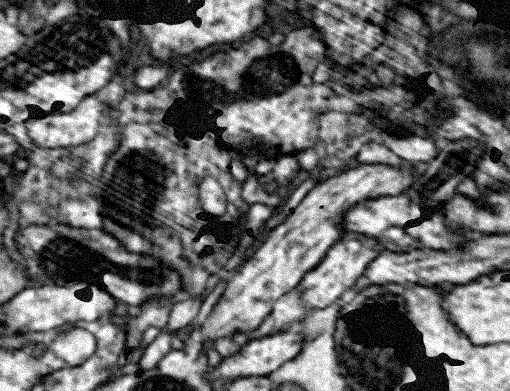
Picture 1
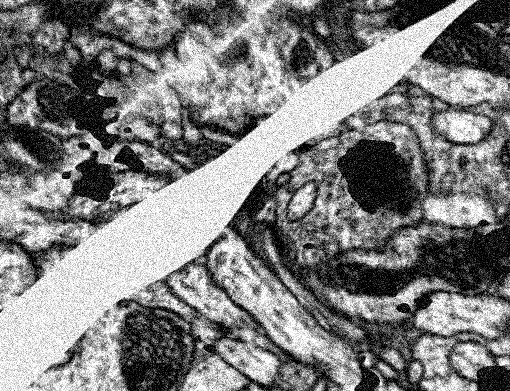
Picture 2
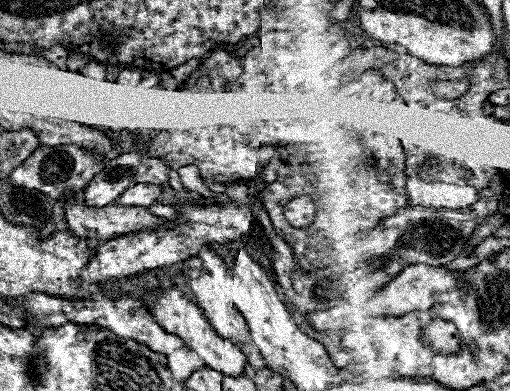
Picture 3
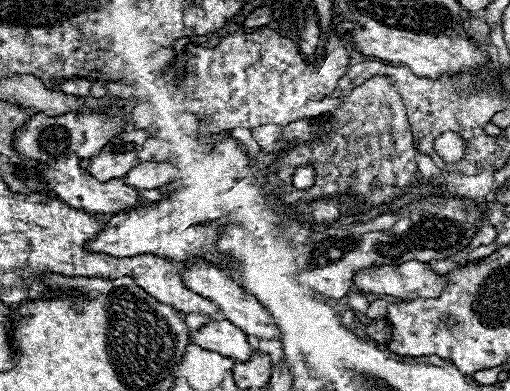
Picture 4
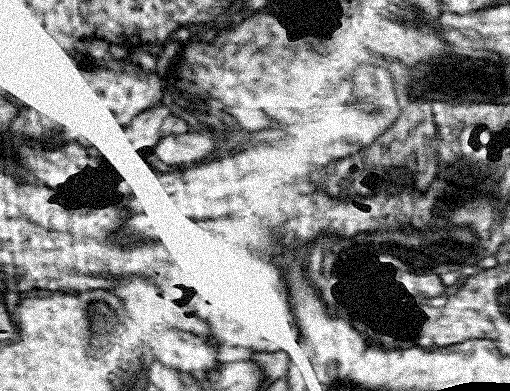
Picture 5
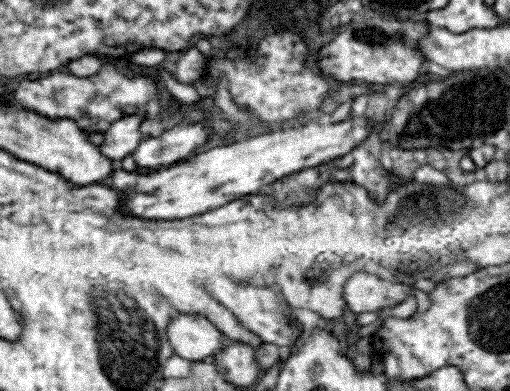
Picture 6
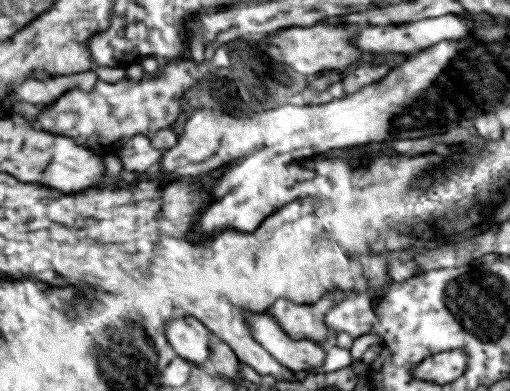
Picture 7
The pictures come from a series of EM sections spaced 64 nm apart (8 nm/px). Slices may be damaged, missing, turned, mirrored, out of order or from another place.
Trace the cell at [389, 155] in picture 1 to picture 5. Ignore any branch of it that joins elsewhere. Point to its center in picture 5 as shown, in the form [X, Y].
[176, 150]

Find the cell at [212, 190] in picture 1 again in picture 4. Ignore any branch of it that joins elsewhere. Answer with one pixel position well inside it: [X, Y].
[305, 178]

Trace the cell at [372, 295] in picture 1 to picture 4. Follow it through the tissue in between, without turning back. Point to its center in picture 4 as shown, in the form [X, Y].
[105, 344]

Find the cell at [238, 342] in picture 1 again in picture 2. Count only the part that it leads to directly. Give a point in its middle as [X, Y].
[301, 377]

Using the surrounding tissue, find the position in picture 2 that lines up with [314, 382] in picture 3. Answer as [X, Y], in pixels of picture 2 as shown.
[345, 381]

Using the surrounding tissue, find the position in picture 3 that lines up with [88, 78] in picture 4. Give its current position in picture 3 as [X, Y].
[101, 65]

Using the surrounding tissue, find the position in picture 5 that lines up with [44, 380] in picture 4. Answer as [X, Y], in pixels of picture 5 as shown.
[33, 378]

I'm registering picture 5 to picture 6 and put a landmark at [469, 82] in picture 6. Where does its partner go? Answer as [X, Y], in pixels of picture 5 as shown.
[474, 56]

